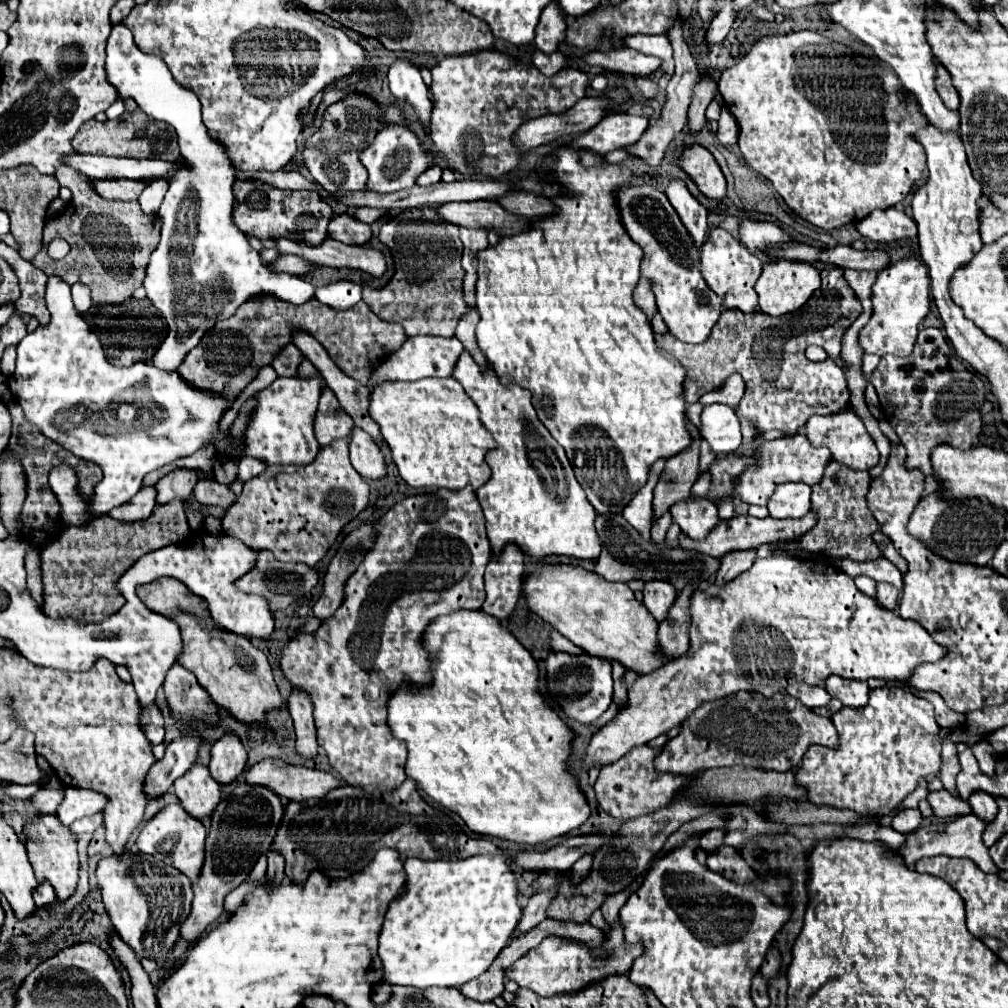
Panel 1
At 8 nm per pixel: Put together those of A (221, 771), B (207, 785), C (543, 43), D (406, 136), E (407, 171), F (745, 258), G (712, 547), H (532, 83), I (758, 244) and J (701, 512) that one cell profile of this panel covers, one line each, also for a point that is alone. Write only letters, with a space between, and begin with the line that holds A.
A
B
C
D E
F
G
H
I
J

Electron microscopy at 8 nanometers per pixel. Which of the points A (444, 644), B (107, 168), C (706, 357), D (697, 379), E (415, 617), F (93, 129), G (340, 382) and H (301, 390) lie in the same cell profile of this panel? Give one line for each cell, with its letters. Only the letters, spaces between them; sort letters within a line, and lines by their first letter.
A
B
C D
E
F
G
H

